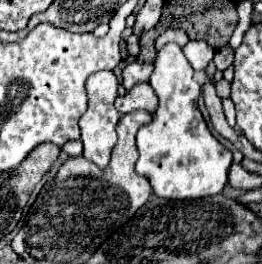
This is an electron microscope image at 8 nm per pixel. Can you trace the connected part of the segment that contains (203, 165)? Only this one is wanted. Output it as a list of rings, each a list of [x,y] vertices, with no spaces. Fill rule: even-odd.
[[[166,43],[154,61],[150,85],[156,91],[160,105],[152,115],[152,123],[144,125],[138,135],[140,159],[138,175],[146,177],[158,197],[164,199],[200,199],[222,193],[228,183],[232,151],[228,151],[208,129],[200,109],[200,85],[194,79],[194,69],[176,43]]]

